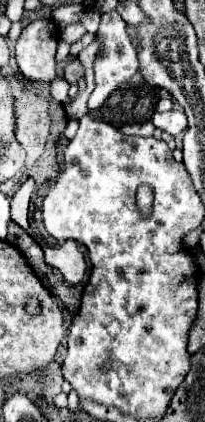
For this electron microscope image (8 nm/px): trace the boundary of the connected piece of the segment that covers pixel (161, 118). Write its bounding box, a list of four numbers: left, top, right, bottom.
[151,110,187,136]

